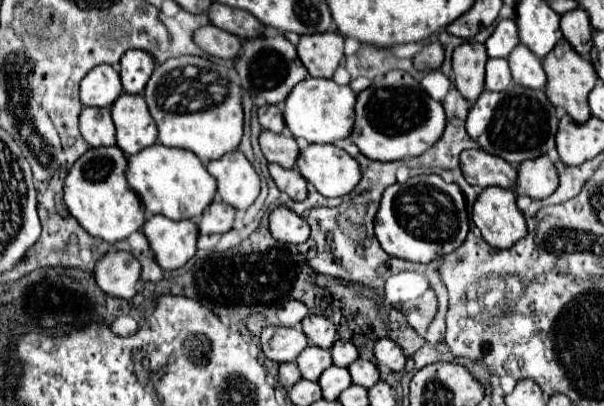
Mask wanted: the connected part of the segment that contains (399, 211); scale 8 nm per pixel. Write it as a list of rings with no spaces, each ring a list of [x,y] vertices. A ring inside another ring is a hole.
[[[438,175],[410,177],[404,185],[390,185],[380,201],[376,221],[376,239],[390,257],[414,263],[430,263],[452,253],[468,235],[466,201],[456,183],[446,183]]]

